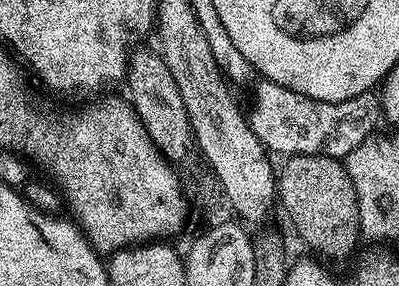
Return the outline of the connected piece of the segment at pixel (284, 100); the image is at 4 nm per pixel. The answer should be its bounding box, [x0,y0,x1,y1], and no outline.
[248,80,380,160]

